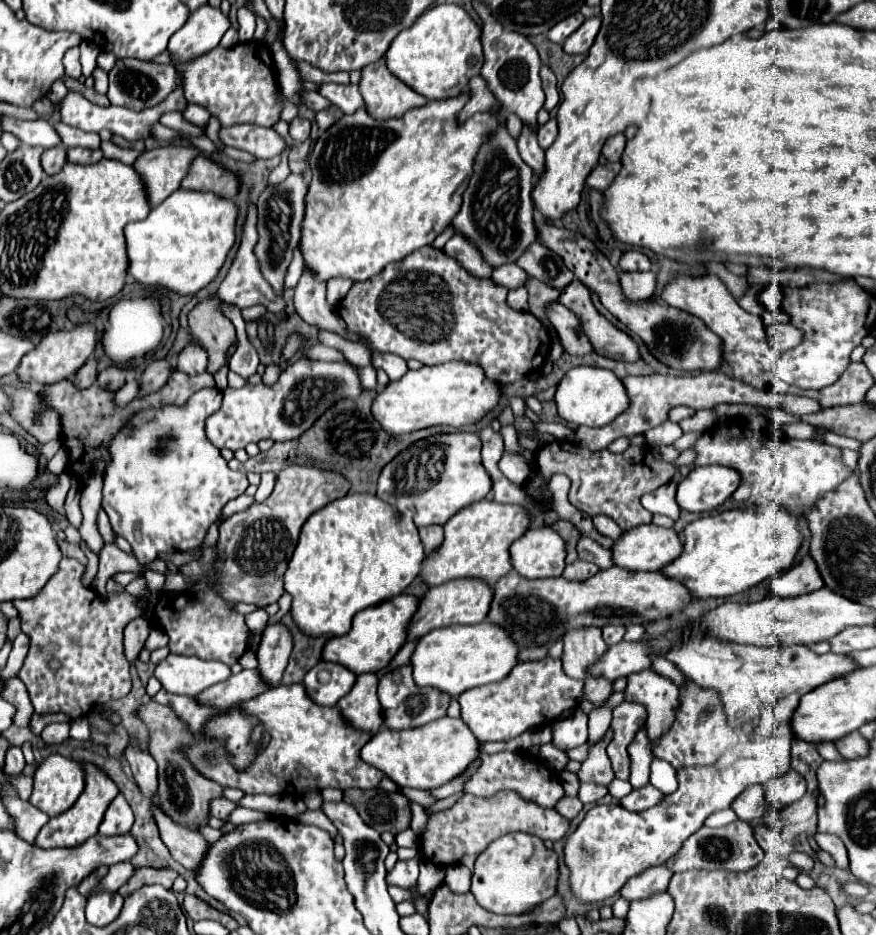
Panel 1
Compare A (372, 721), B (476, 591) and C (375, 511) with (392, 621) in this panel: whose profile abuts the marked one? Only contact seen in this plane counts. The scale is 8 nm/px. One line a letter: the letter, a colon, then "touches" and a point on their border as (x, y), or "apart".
A: touches (366, 672)
B: touches (411, 619)
C: touches (361, 610)

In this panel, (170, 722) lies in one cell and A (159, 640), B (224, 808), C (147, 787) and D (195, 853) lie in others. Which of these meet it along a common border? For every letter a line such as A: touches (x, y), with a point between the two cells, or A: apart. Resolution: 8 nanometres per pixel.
A: apart
B: touches (210, 802)
C: touches (157, 767)
D: touches (175, 821)

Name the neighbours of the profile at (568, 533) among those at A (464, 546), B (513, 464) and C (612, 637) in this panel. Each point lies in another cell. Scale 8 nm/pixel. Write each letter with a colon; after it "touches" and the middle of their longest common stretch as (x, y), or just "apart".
A: apart
B: apart
C: apart

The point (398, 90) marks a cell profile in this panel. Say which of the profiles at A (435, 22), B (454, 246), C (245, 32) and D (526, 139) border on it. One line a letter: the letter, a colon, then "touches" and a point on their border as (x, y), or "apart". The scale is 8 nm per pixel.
A: touches (402, 80)
B: apart
C: apart
D: apart

